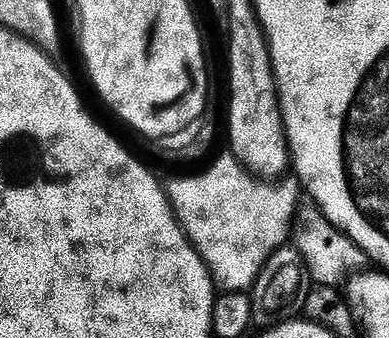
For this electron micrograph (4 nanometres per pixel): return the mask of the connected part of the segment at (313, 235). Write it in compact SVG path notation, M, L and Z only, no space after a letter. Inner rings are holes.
M309 199L300 202L296 208L291 239L293 243L295 241L297 251L302 257L300 260L308 278L315 285L338 286L352 275L362 274L371 263L367 254L338 227L329 222L323 211Z

